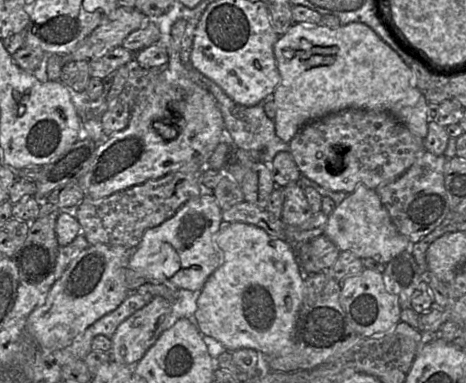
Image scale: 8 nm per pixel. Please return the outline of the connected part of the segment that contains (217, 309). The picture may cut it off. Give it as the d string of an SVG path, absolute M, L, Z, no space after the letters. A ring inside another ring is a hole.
M225 223L215 236L222 253L220 266L200 290L193 316L199 332L218 341L227 351L251 348L265 356L278 355L291 346L296 317L304 295L303 273L293 246L269 236L263 229L248 223Z

